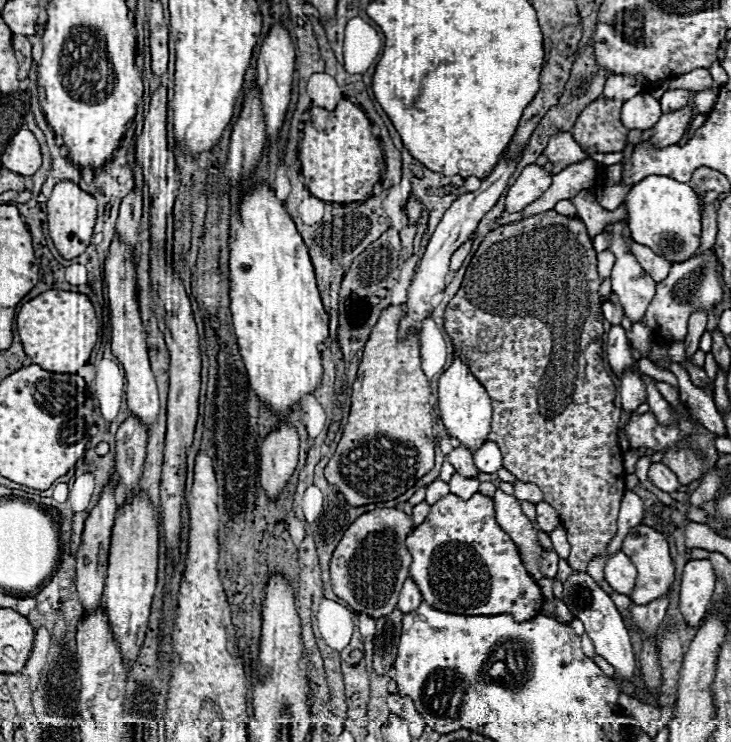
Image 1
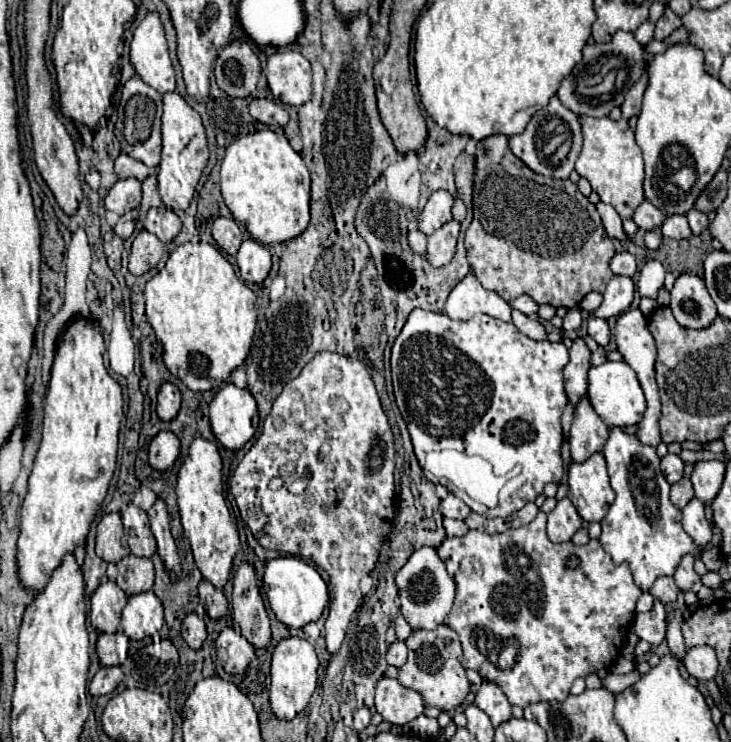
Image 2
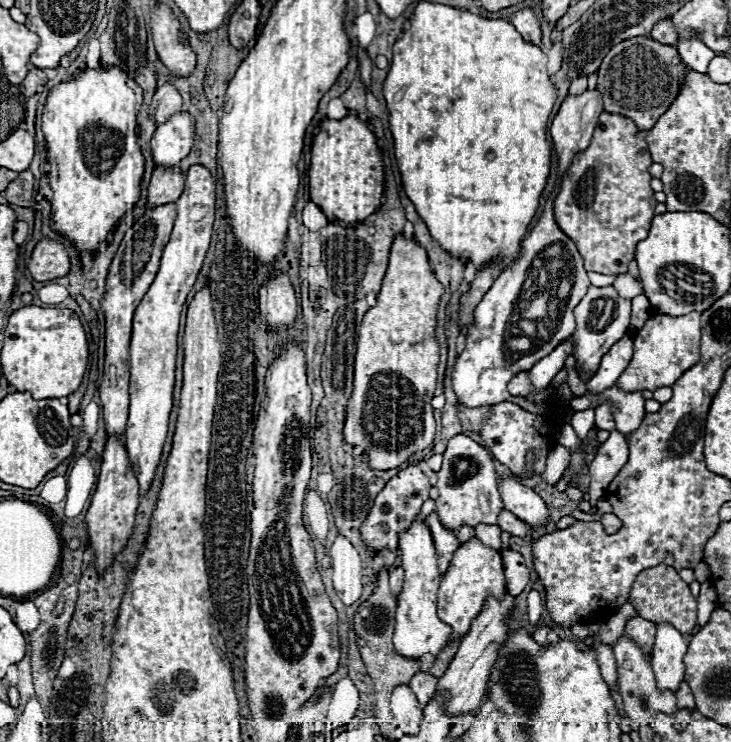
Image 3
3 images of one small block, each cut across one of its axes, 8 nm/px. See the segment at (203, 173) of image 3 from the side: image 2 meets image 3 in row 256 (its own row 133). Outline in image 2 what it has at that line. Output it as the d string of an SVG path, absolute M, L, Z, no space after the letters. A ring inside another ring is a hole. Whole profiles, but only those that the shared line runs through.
M168 92L162 98L162 160L158 164L158 186L160 200L172 210L186 210L200 174L208 162L208 144L200 114L188 106L188 102L178 92Z

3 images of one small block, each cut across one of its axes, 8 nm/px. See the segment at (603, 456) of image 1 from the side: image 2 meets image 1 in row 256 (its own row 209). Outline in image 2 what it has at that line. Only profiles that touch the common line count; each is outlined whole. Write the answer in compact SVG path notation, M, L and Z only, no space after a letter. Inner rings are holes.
M504 134L488 136L476 146L472 210L474 218L464 238L468 262L480 284L500 294L506 302L512 302L520 294L528 294L538 304L572 308L578 306L588 292L604 292L606 284L614 276L608 266L616 252L614 242L608 240L596 206L578 190L574 182L546 178L530 170L510 152L508 138Z

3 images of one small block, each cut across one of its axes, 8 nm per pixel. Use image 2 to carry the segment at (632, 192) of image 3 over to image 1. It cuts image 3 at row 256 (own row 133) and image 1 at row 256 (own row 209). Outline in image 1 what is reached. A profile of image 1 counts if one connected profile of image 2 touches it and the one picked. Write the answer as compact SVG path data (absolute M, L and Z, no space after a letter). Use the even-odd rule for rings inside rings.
M612 222L612 224L606 224L604 230L610 238L610 244L608 244L608 252L612 252L616 256L616 262L614 262L614 268L612 268L612 274L610 274L610 282L612 282L612 292L618 294L622 306L624 306L624 312L626 316L632 320L632 322L638 322L638 318L642 318L642 314L646 312L646 306L650 304L652 296L654 296L654 290L656 290L656 282L642 270L642 266L638 264L636 256L632 254L626 238L630 236L628 234L628 226L626 222Z

